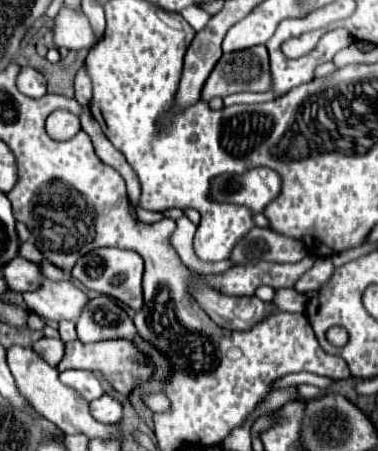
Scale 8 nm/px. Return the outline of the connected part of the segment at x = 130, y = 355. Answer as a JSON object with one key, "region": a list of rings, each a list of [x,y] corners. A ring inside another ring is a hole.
{"region":[[[72,340],[66,344],[64,358],[58,364],[60,372],[70,370],[70,368],[100,372],[110,382],[110,386],[124,396],[130,396],[132,392],[136,392],[154,372],[152,364],[144,362],[144,354],[134,346],[132,340],[100,340],[94,344],[84,344],[80,340]]]}

